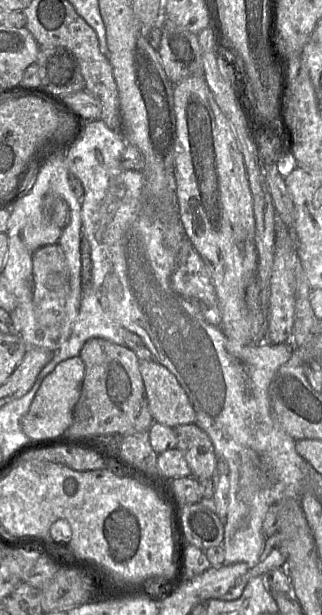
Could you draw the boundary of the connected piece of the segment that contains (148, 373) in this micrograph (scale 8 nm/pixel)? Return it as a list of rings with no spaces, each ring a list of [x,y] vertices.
[[[143,360],[139,369],[154,422],[171,428],[195,422],[185,391],[166,367],[155,360]]]

